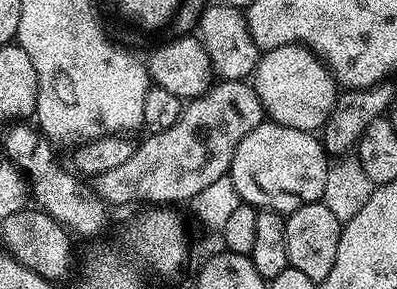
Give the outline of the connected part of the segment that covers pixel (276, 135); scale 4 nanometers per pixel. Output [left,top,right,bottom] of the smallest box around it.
[230,121,330,209]

